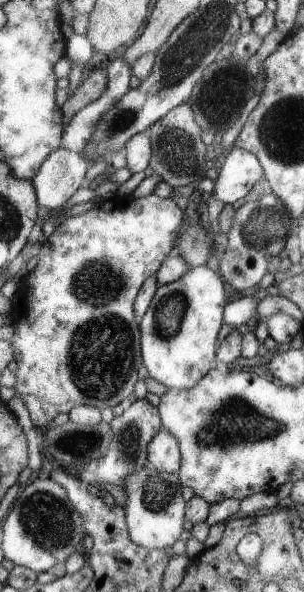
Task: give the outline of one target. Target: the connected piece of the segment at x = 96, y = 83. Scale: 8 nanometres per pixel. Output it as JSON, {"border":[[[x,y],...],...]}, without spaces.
{"border":[[[96,69],[85,80],[82,80],[74,94],[63,104],[65,120],[71,122],[71,118],[84,106],[97,100],[105,88],[107,88],[107,69]]]}

